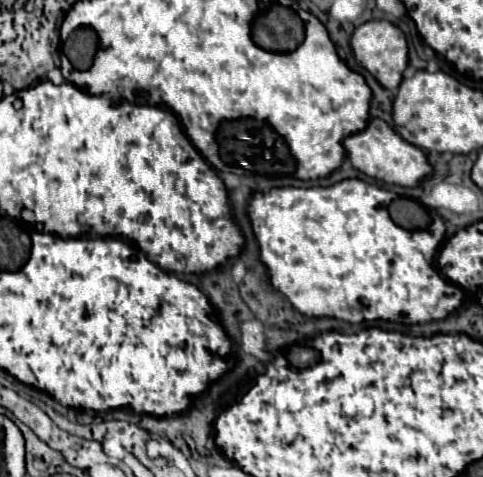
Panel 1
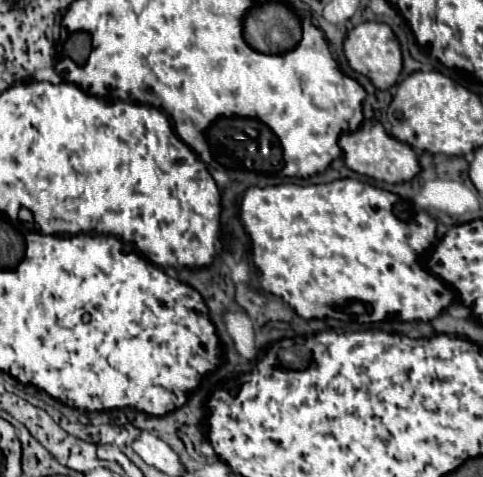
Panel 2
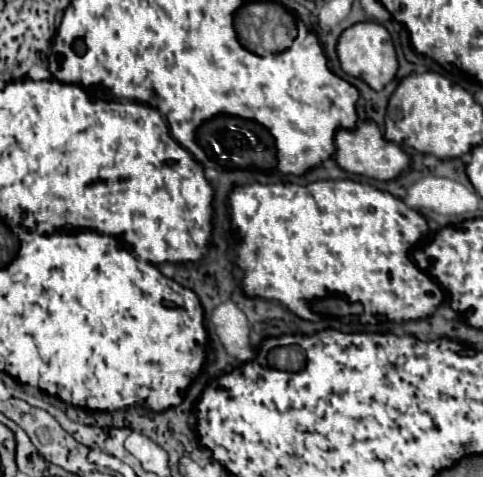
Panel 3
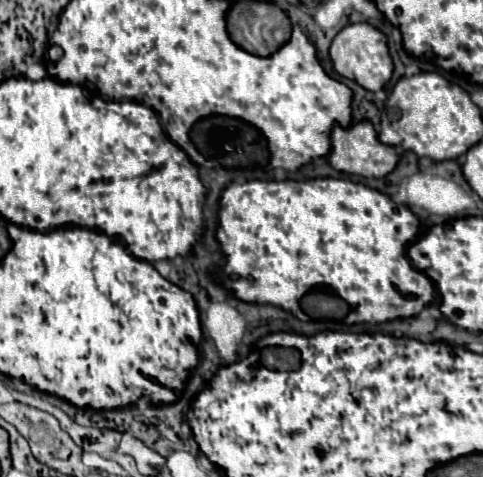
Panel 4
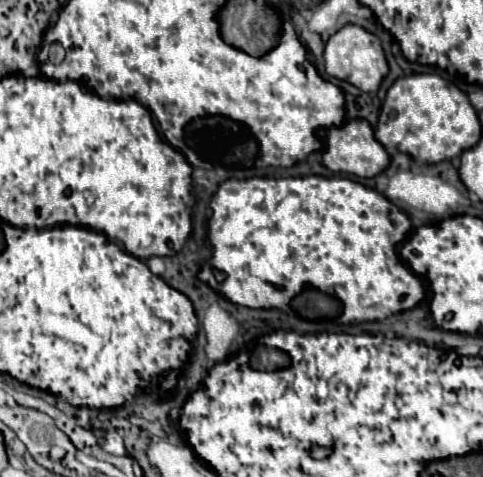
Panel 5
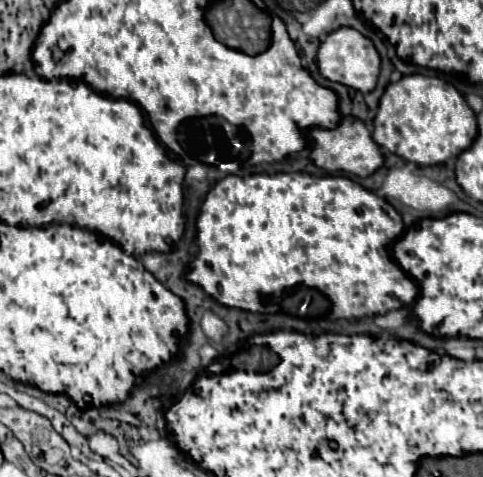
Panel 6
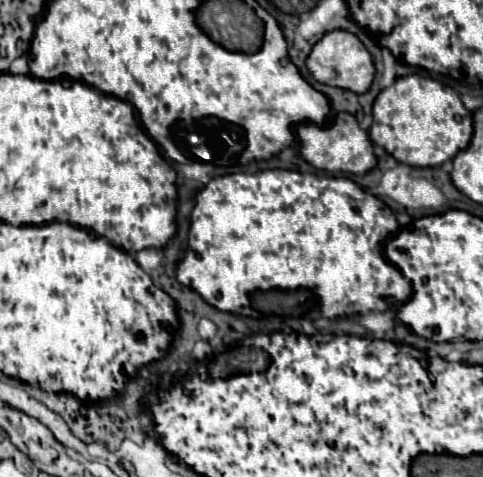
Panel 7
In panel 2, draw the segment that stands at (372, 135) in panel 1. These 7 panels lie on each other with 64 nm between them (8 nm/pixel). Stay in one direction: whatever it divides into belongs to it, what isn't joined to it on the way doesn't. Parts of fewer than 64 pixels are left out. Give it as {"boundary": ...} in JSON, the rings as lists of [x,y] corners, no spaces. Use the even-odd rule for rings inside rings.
{"boundary":[[[366,120],[362,122],[362,128],[358,128],[356,132],[352,134],[342,134],[340,140],[338,140],[340,148],[342,148],[342,156],[344,156],[344,164],[346,168],[358,172],[358,174],[364,174],[364,176],[370,176],[374,180],[382,180],[382,182],[406,182],[410,180],[412,176],[418,174],[418,156],[414,154],[414,150],[404,144],[404,142],[398,142],[396,138],[392,138],[380,122],[376,120]]]}

